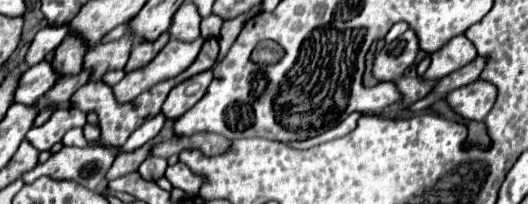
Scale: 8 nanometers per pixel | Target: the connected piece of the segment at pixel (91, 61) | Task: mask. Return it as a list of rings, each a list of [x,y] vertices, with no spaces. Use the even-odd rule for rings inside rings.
[[[125,32],[119,40],[91,46],[85,54],[85,68],[91,70],[91,80],[101,80],[101,76],[107,70],[123,70],[127,64],[127,58],[131,54],[135,36],[131,32]]]

